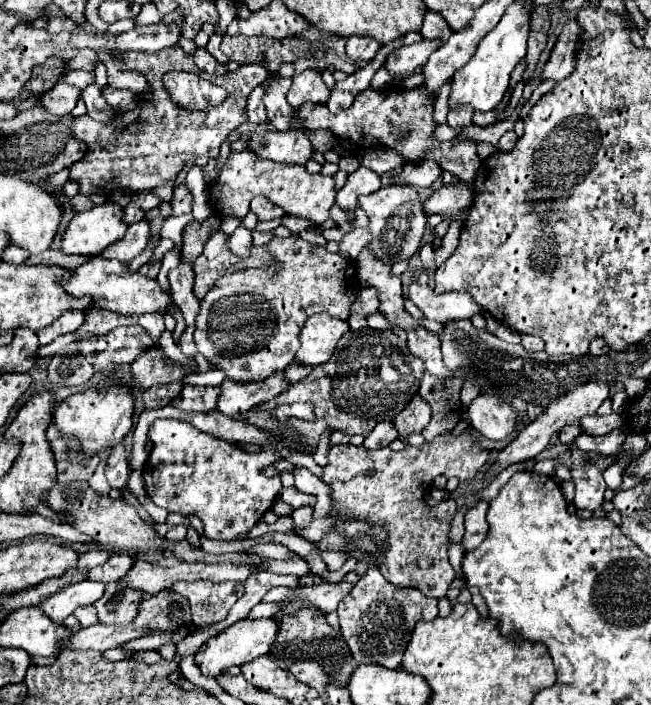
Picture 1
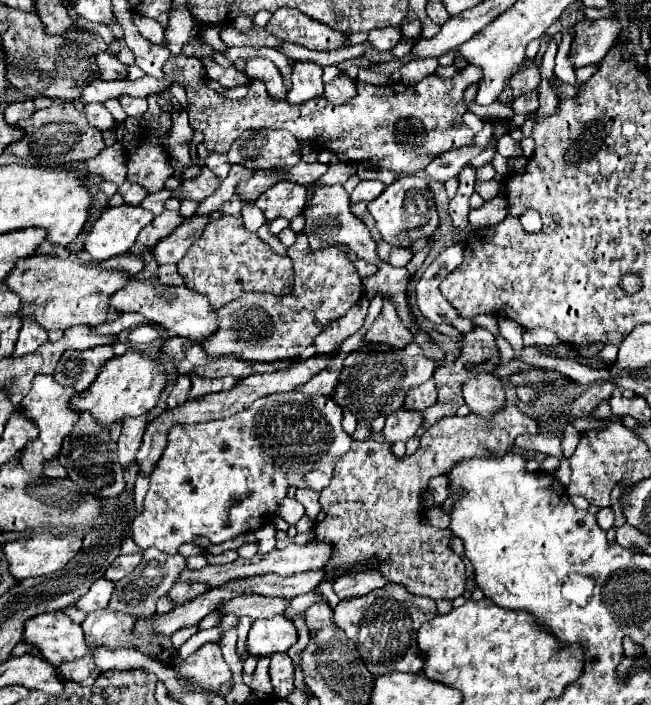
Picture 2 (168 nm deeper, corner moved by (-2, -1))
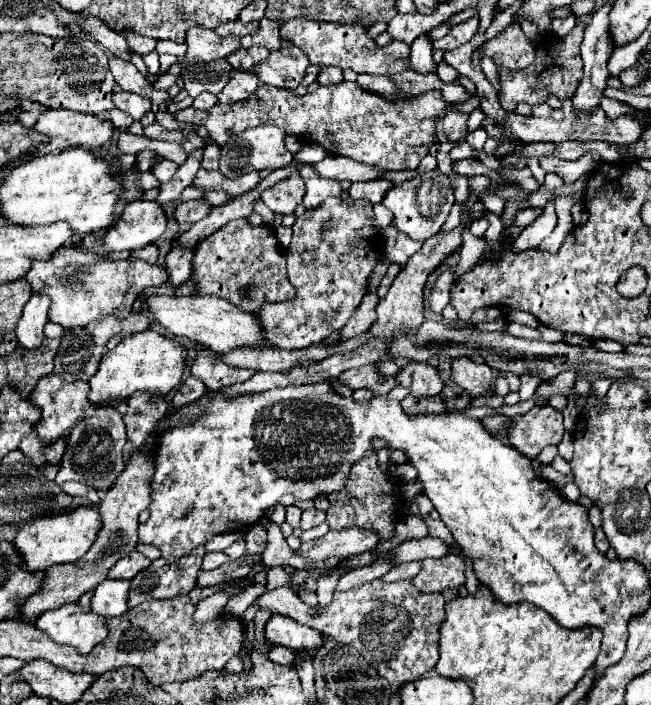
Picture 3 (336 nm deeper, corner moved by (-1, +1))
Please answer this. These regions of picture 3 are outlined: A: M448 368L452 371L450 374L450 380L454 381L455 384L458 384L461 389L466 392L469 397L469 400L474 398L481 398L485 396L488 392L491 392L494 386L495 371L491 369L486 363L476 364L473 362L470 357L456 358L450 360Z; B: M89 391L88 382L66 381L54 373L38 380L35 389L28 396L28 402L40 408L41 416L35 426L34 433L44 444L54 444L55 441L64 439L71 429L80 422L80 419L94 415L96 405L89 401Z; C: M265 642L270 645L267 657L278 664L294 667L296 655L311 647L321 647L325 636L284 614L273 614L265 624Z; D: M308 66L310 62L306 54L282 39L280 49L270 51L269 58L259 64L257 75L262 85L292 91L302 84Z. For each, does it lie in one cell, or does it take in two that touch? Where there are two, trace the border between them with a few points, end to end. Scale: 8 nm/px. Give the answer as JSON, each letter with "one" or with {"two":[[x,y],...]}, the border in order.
{"A":"one","B":"one","C":{"two":[[271,646],[289,647],[297,653]]},"D":"one"}

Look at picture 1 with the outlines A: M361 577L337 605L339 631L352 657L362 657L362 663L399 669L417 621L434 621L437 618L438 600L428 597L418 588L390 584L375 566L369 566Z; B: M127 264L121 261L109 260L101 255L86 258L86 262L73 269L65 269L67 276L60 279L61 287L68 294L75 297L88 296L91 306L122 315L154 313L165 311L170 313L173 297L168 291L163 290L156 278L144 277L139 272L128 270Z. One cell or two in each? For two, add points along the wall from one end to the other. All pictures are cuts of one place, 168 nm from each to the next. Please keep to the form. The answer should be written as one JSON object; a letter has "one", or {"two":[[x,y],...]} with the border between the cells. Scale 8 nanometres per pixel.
{"A":"one","B":"one"}

